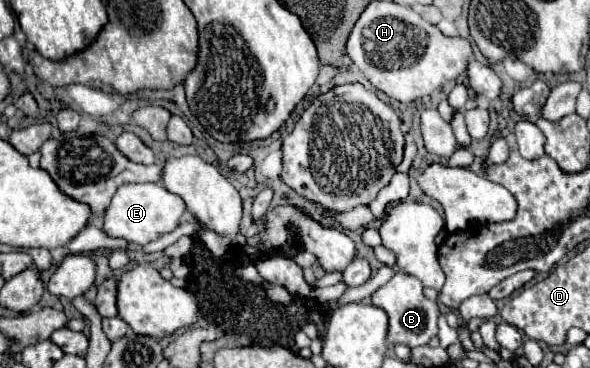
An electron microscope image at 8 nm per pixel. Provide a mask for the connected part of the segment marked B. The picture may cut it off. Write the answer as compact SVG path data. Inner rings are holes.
M396 273L384 287L372 293L372 305L382 307L388 313L390 327L388 327L388 343L396 345L408 345L408 347L420 347L426 345L436 333L436 321L438 321L438 303L428 301L422 293L422 283L418 277L412 277L408 273Z

